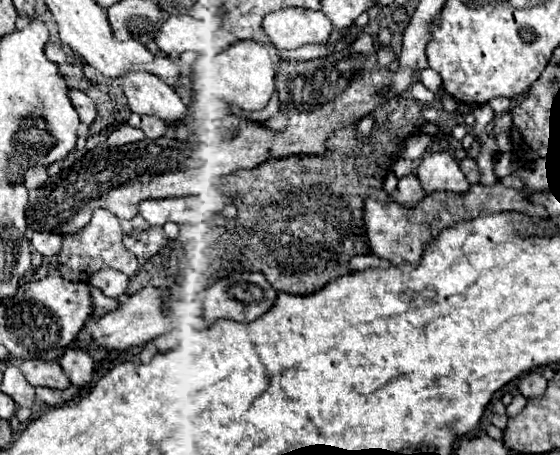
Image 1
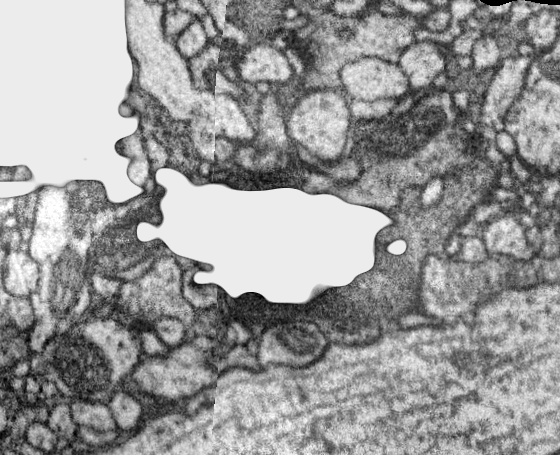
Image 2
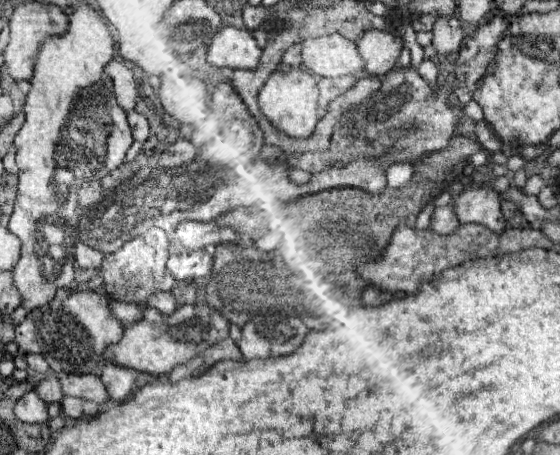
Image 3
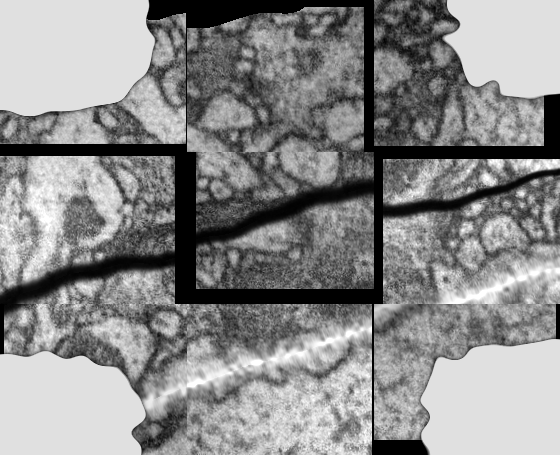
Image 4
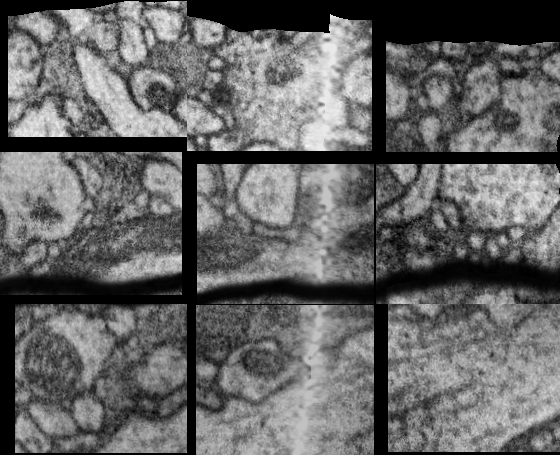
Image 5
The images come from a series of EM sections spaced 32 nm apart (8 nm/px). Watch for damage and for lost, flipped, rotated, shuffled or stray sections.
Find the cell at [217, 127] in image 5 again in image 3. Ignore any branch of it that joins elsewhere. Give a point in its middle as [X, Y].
[235, 48]

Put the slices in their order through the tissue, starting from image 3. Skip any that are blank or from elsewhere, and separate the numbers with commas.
3, 2, 1, 4, 5

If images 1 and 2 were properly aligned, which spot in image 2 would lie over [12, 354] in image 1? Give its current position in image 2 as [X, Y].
[61, 393]

